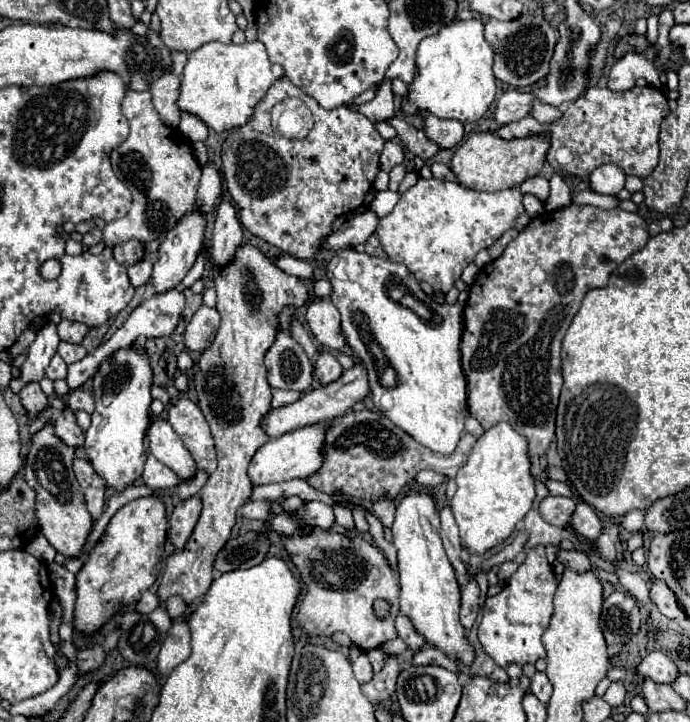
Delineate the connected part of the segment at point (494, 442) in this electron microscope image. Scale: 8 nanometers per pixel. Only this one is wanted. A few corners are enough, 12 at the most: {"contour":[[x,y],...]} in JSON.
{"contour":[[477,439],[451,509],[475,555],[503,543],[535,497],[527,439]]}

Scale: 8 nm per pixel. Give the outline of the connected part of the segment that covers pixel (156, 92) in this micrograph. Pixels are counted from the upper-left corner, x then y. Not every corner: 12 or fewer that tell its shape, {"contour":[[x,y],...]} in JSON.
{"contour":[[165,73],[151,83],[153,105],[165,125],[179,125],[181,79]]}

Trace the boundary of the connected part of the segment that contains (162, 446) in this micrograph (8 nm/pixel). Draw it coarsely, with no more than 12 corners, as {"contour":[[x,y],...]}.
{"contour":[[165,419],[149,423],[149,453],[183,479],[195,461]]}

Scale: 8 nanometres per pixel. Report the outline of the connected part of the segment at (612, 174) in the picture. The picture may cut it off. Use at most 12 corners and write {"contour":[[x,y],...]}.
{"contour":[[607,163],[591,173],[591,189],[617,195],[625,171]]}

